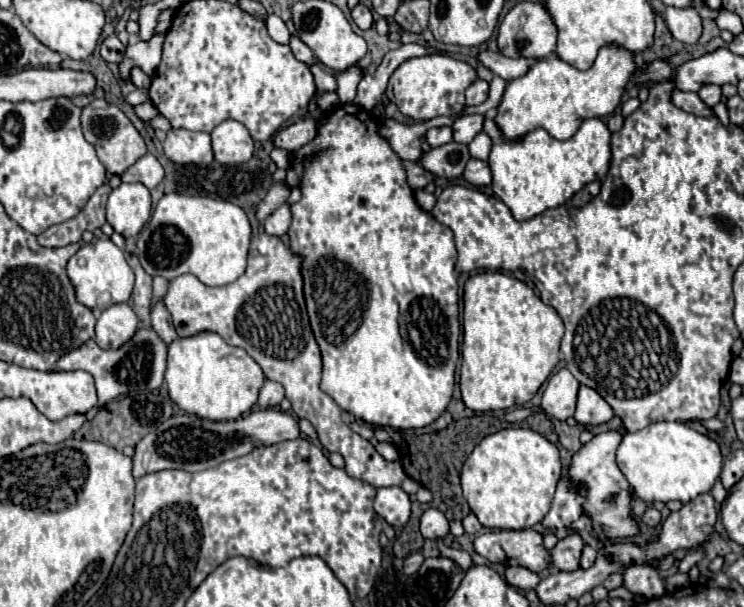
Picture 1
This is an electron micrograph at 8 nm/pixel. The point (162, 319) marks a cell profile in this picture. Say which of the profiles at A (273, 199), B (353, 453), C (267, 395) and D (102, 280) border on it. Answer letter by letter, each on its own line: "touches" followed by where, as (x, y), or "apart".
A: apart
B: touches (170, 318)
C: apart
D: apart

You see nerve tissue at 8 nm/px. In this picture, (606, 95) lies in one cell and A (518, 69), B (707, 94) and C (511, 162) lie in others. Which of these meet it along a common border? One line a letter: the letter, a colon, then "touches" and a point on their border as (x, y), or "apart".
A: touches (524, 73)
B: apart
C: touches (551, 135)

